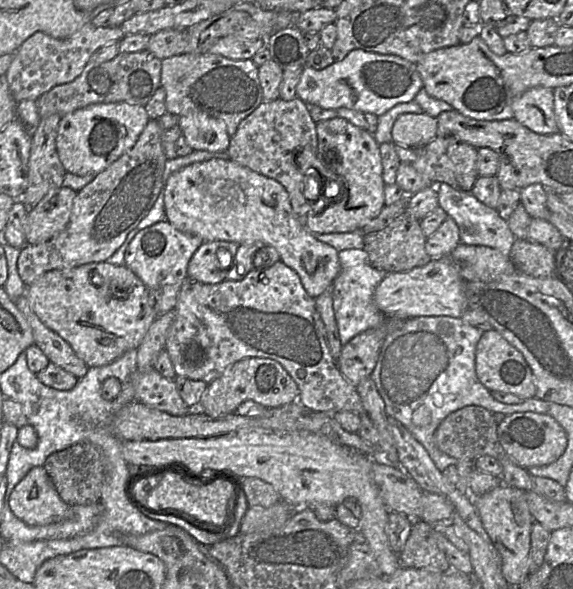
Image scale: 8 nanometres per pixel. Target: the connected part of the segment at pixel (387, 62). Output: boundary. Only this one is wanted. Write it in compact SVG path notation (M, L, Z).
M356 49L321 70L305 66L296 86L296 95L307 105L324 109L348 108L381 116L397 104L413 101L422 89L423 81L416 63L396 55Z

